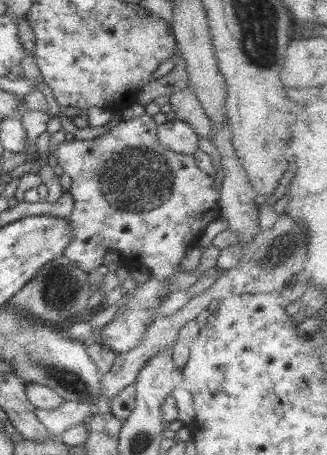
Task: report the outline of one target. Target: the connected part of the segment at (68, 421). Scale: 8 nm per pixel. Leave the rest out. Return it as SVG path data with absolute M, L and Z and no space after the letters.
M65 401L57 408L36 409L34 416L55 439L59 438L67 428L81 424L82 420L89 415L88 407L87 403Z

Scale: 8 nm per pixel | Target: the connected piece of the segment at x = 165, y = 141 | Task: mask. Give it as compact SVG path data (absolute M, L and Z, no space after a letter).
M173 119L156 124L156 133L159 143L173 152L192 155L198 150L197 135L181 120Z

